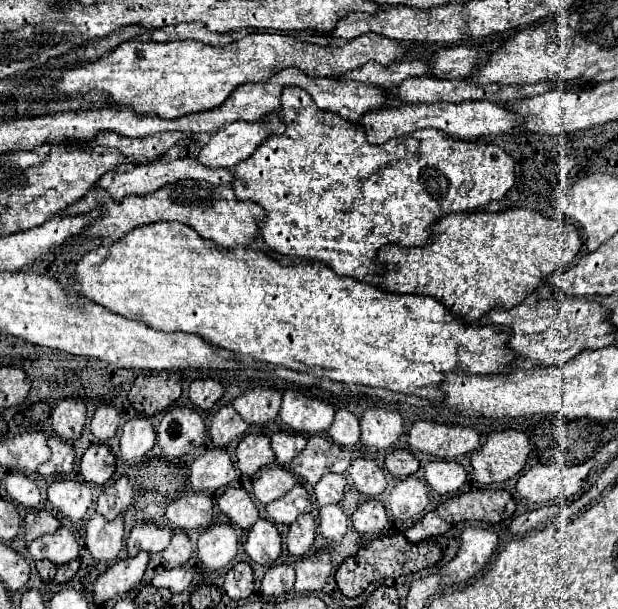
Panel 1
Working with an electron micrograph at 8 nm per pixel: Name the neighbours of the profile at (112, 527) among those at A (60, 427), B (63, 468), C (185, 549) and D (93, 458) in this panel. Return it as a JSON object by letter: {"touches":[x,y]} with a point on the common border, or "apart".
{"A":"apart","B":"apart","C":"apart","D":"apart"}

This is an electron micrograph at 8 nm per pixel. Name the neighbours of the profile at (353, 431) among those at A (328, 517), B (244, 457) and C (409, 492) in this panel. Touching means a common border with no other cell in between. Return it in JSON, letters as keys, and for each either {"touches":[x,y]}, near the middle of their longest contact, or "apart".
{"A":"apart","B":"apart","C":"apart"}

